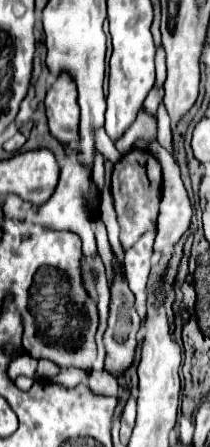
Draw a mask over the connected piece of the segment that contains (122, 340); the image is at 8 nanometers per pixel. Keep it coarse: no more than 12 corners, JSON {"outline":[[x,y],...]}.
{"outline":[[113,259],[115,277],[105,345],[105,371],[123,377],[137,347],[135,295]]}

